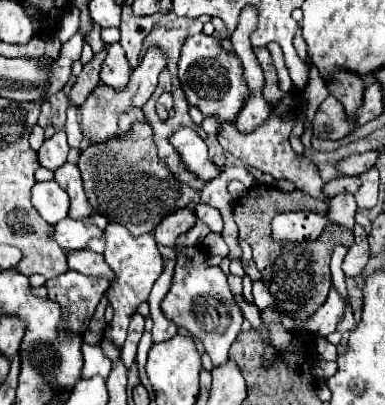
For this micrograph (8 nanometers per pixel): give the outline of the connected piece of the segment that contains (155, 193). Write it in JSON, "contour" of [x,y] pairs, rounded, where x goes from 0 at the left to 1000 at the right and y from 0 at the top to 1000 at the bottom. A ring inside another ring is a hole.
{"contour":[[[384,299],[348,304],[338,323],[312,343],[286,343],[281,353],[239,353],[208,378],[203,402],[218,402],[218,457],[229,457],[229,496],[244,526],[260,526],[286,546],[317,551],[348,585],[400,570],[400,560],[447,521],[535,501],[561,511],[582,536],[582,565],[571,580],[597,615],[592,640],[597,644],[629,640],[629,615],[618,605],[618,560],[603,541],[608,496],[587,457],[603,442],[618,442],[634,457],[660,457],[665,452],[660,437],[634,412],[582,412],[571,432],[551,442],[551,452],[535,452],[525,467],[478,457],[410,393],[410,373],[400,358],[400,323]]]}

